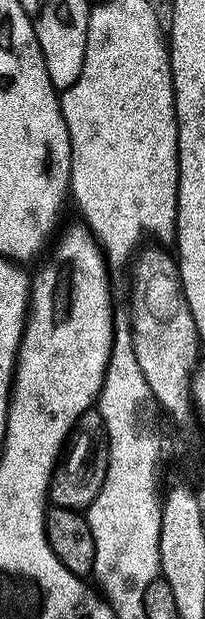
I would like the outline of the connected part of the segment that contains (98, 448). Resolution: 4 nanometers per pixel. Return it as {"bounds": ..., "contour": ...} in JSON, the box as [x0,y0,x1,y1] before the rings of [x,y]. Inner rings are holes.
{"bounds":[49,410,109,512],"contour":[[[92,410],[79,419],[77,431],[69,444],[65,459],[55,469],[51,480],[49,500],[56,508],[68,508],[74,512],[90,509],[91,503],[101,494],[105,478],[109,474],[109,450],[107,424],[98,410]],[[71,452],[71,453],[70,453]]]}

